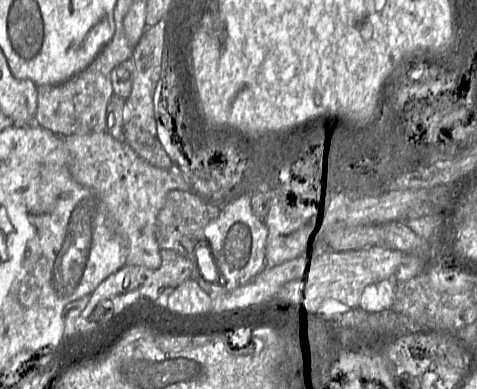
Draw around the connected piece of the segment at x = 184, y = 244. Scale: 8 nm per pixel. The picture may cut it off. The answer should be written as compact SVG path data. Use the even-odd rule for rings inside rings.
M174 189L166 195L155 224L155 236L160 249L173 249L188 257L193 272L193 250L204 240L204 229L220 212L220 205L206 203L188 190Z

